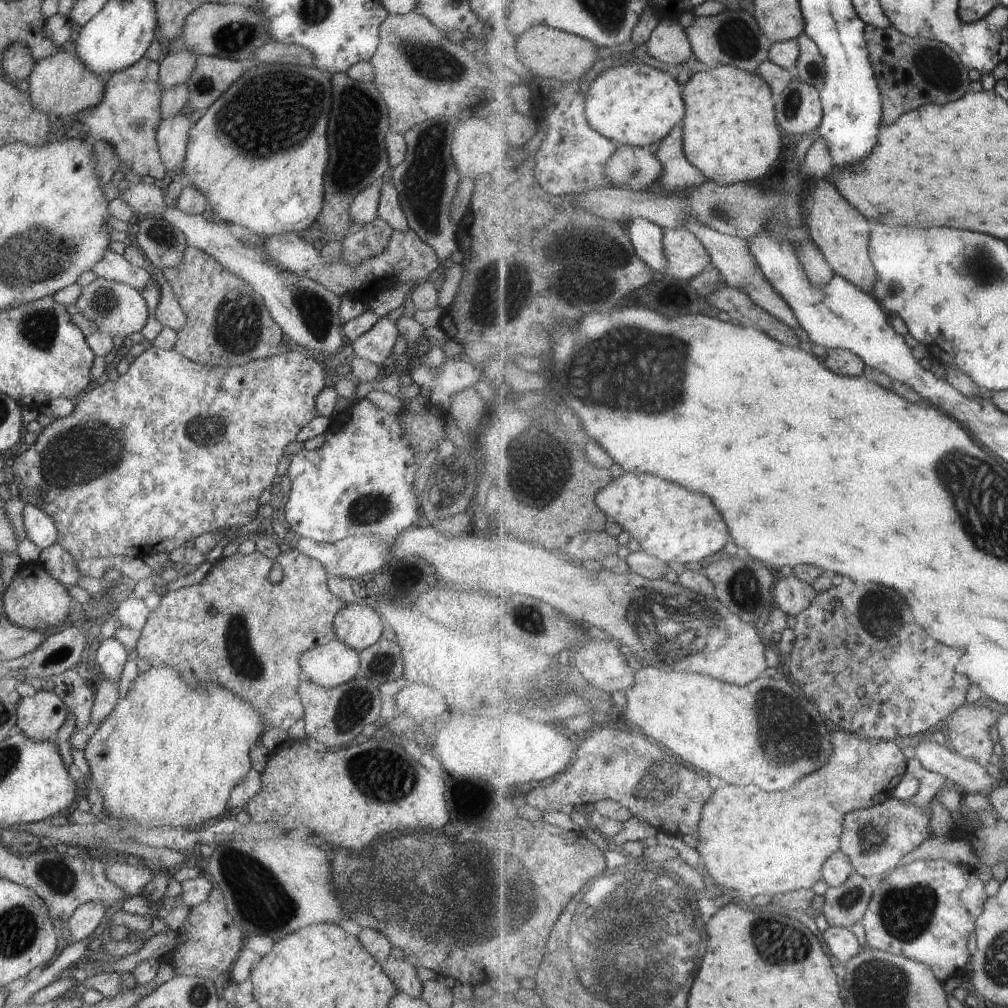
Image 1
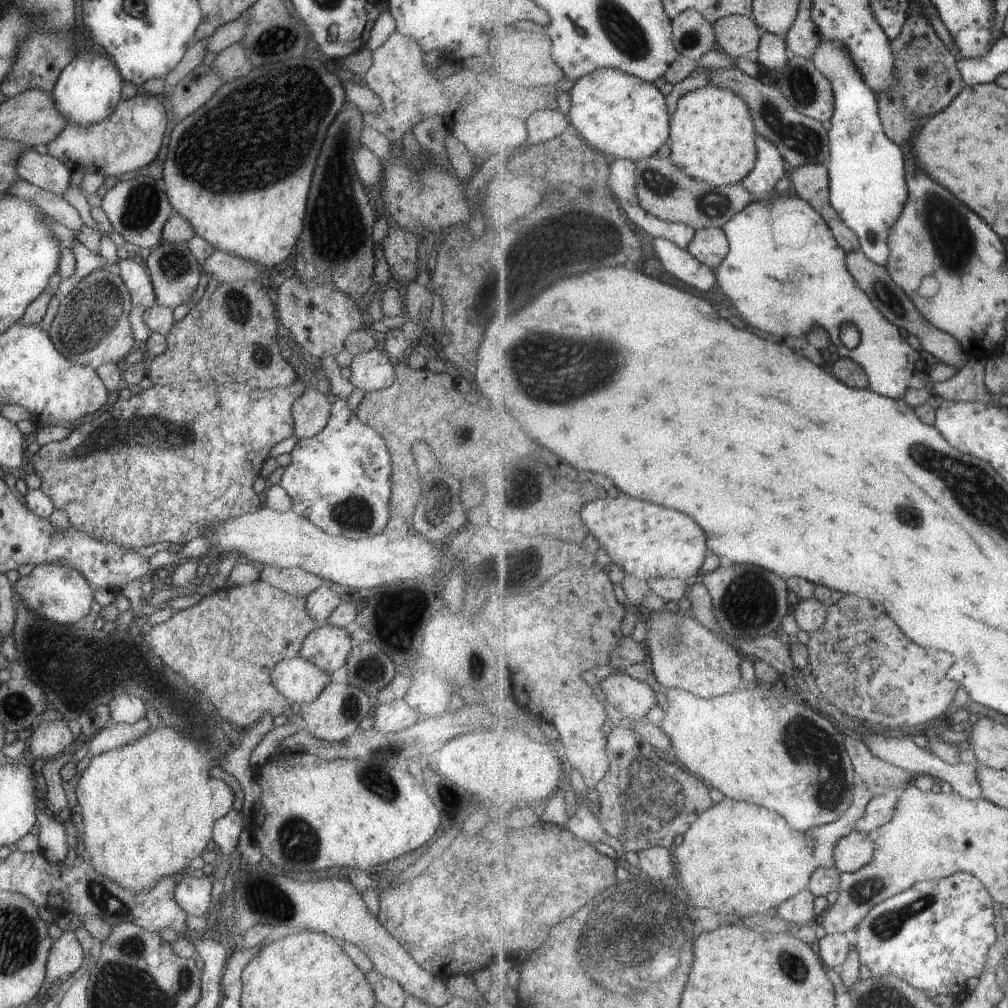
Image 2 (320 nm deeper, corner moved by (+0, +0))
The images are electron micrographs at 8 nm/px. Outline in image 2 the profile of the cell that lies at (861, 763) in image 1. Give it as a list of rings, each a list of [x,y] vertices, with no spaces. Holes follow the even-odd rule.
[[[856,784],[853,792],[853,804],[839,820],[799,832],[791,828],[783,816],[751,802],[739,802],[725,798],[704,812],[683,836],[682,843],[675,846],[672,856],[675,860],[675,872],[681,876],[681,888],[689,894],[687,900],[693,904],[689,907],[709,908],[713,914],[727,914],[727,918],[751,918],[755,914],[775,913],[778,907],[791,898],[798,896],[809,888],[814,873],[819,868],[834,868],[835,848],[845,837],[856,831],[859,820],[866,816],[867,808],[873,800],[871,790],[865,784]]]

